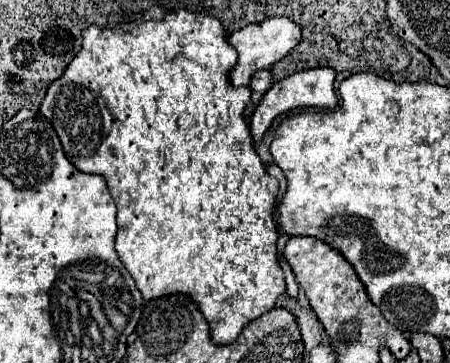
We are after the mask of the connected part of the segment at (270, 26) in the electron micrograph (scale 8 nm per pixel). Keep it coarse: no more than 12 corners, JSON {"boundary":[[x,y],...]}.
{"boundary":[[266,18],[228,36],[232,86],[248,86],[300,42],[300,26]]}

